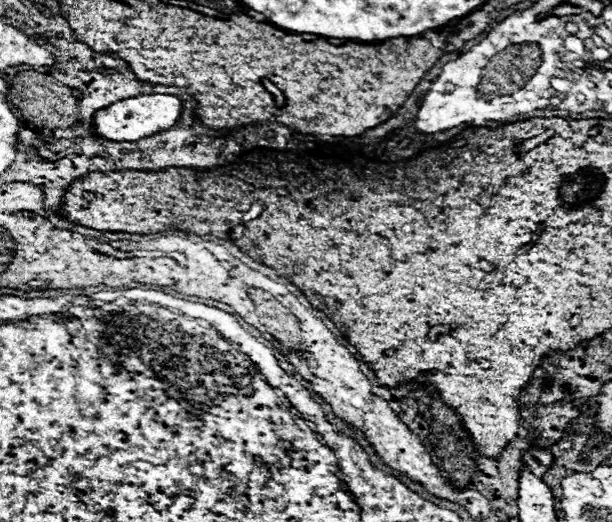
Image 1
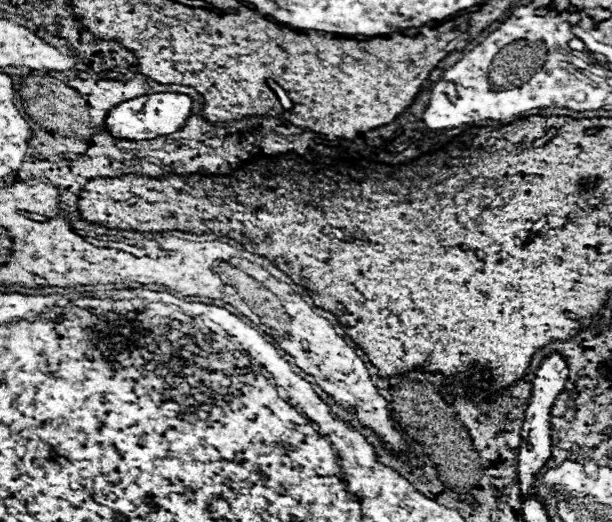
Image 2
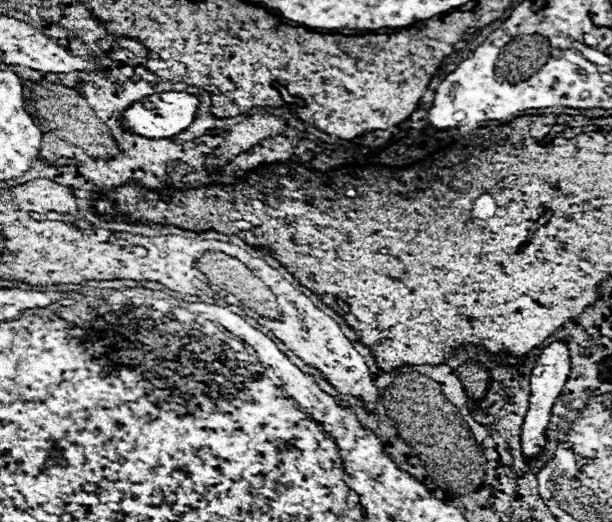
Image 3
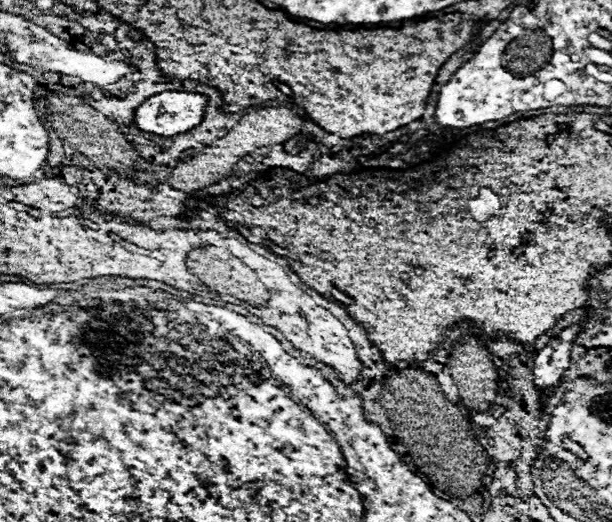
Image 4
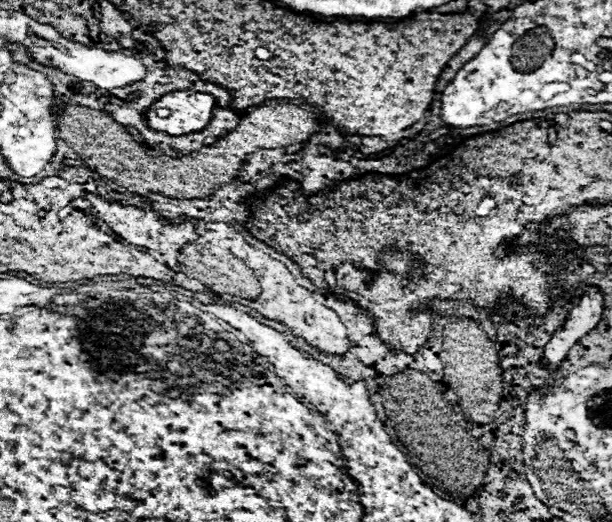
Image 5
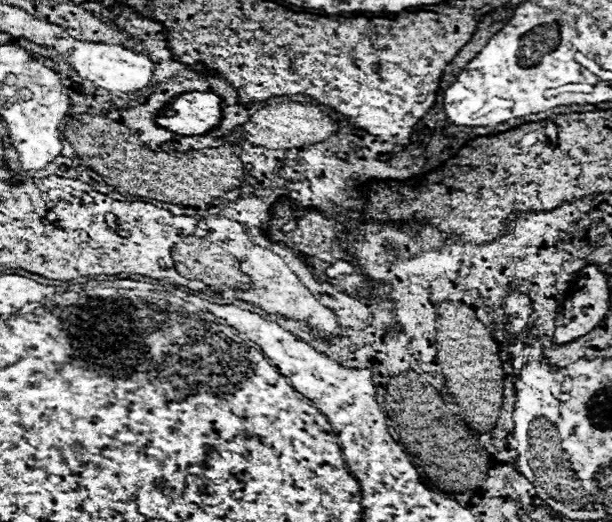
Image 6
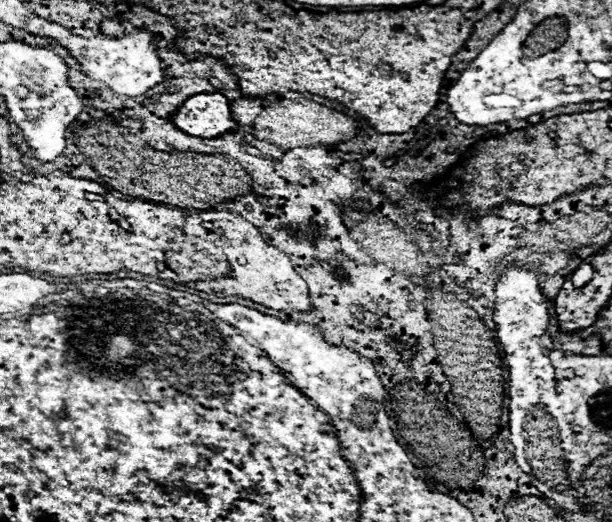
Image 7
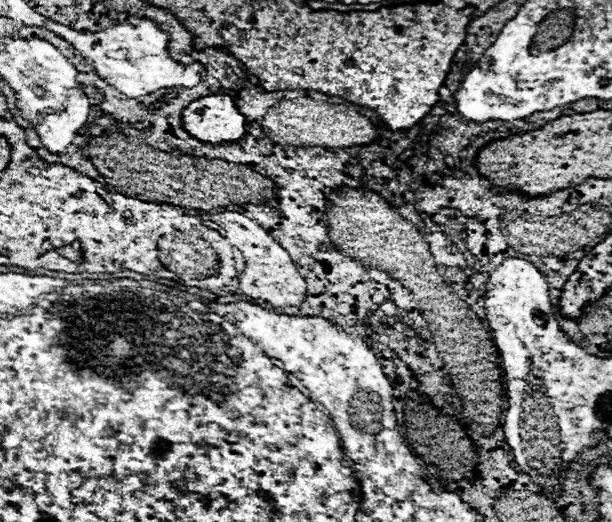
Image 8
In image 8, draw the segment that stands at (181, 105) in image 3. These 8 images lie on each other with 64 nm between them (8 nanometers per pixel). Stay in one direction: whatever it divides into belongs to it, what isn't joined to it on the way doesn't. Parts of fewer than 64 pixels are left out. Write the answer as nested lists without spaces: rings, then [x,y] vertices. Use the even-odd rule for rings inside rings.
[[[210,94],[190,102],[182,112],[182,126],[190,136],[210,144],[240,140],[248,128],[228,94]]]

